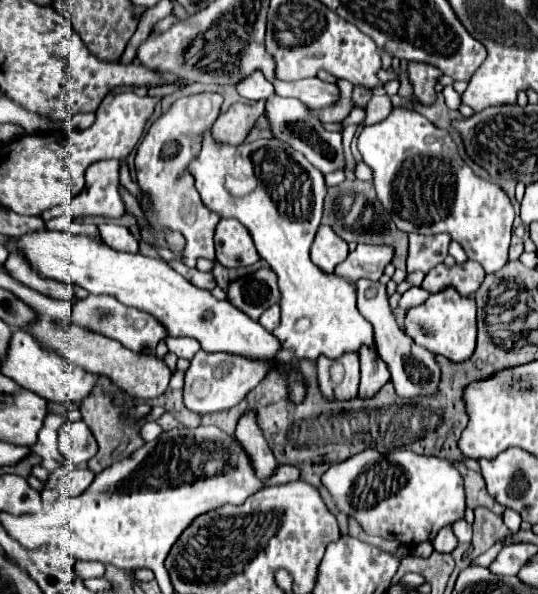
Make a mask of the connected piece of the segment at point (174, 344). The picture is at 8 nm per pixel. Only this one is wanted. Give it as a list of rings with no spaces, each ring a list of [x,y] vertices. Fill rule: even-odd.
[[[166,336],[164,342],[168,346],[168,352],[174,352],[178,358],[192,360],[194,354],[200,350],[200,344],[194,338],[172,338],[172,336]]]

